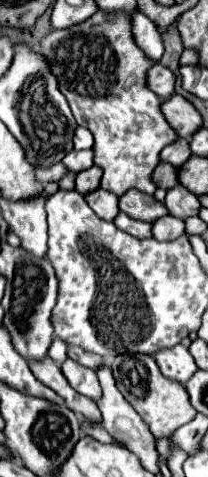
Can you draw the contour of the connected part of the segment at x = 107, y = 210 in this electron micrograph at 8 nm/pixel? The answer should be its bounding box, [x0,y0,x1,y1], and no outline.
[84,188,118,220]

